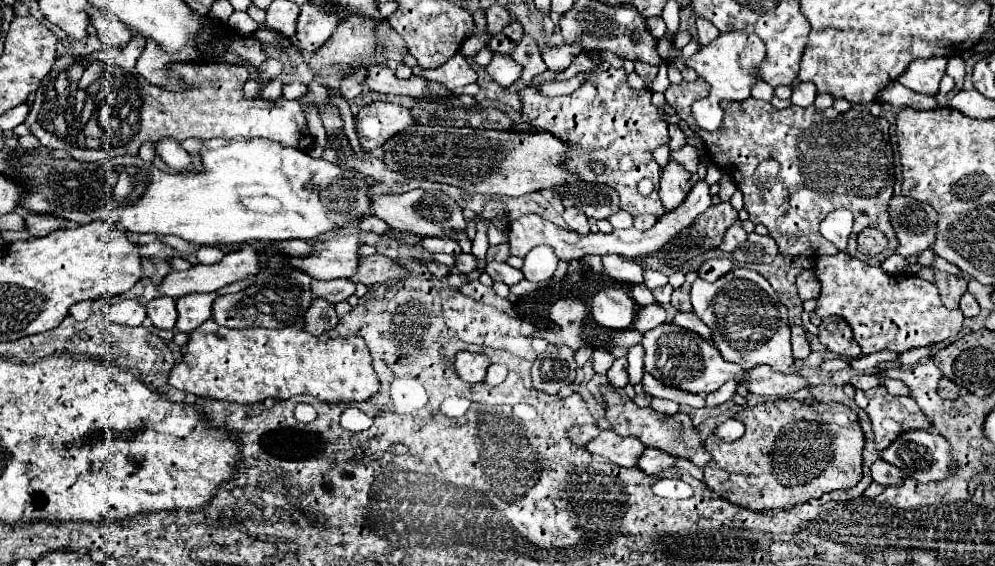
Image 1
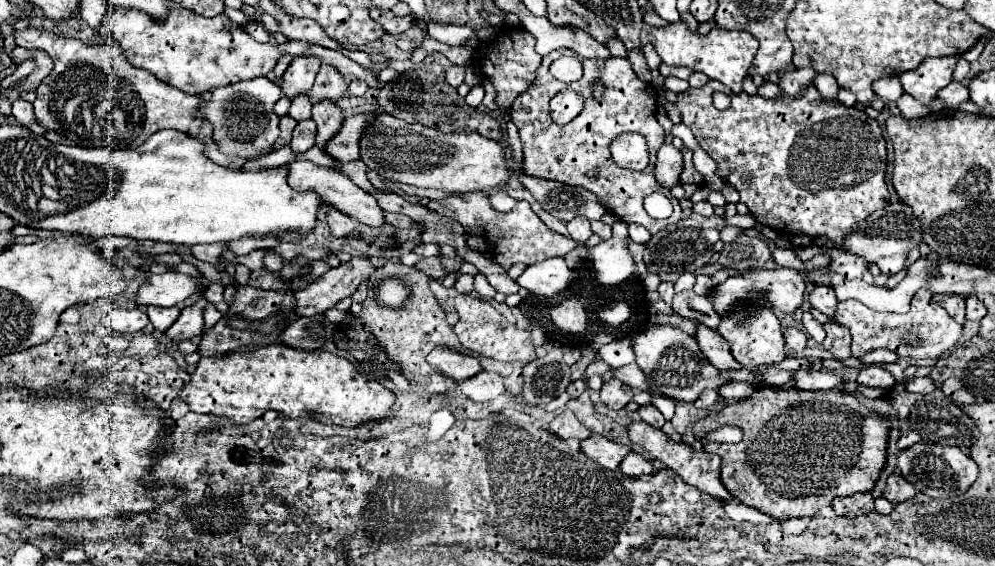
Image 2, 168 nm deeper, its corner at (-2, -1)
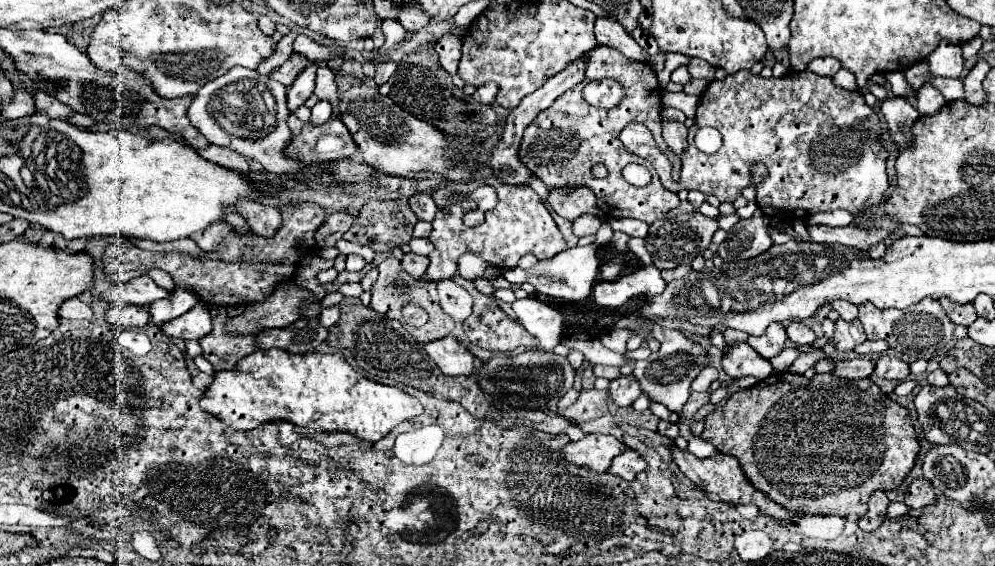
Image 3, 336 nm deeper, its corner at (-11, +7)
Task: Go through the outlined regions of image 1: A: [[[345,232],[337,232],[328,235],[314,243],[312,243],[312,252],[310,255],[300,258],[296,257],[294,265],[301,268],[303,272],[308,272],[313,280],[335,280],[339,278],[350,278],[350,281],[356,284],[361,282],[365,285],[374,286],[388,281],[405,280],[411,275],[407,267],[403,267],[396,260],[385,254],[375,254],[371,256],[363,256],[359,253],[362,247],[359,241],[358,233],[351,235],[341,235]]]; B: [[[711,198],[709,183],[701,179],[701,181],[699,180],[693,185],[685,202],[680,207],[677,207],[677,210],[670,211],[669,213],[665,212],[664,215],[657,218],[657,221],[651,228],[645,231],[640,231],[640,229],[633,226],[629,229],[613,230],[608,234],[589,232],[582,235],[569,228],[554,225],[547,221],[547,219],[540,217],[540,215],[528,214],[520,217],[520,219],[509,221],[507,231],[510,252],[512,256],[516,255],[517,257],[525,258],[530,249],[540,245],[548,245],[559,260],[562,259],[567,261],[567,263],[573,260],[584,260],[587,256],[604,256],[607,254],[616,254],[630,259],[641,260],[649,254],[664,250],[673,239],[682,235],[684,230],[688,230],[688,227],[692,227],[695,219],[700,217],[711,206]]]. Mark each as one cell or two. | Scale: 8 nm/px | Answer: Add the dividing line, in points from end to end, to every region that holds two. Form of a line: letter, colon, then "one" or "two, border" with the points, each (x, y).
A: two, border (361, 255), (359, 258), (359, 268), (352, 278)
B: one

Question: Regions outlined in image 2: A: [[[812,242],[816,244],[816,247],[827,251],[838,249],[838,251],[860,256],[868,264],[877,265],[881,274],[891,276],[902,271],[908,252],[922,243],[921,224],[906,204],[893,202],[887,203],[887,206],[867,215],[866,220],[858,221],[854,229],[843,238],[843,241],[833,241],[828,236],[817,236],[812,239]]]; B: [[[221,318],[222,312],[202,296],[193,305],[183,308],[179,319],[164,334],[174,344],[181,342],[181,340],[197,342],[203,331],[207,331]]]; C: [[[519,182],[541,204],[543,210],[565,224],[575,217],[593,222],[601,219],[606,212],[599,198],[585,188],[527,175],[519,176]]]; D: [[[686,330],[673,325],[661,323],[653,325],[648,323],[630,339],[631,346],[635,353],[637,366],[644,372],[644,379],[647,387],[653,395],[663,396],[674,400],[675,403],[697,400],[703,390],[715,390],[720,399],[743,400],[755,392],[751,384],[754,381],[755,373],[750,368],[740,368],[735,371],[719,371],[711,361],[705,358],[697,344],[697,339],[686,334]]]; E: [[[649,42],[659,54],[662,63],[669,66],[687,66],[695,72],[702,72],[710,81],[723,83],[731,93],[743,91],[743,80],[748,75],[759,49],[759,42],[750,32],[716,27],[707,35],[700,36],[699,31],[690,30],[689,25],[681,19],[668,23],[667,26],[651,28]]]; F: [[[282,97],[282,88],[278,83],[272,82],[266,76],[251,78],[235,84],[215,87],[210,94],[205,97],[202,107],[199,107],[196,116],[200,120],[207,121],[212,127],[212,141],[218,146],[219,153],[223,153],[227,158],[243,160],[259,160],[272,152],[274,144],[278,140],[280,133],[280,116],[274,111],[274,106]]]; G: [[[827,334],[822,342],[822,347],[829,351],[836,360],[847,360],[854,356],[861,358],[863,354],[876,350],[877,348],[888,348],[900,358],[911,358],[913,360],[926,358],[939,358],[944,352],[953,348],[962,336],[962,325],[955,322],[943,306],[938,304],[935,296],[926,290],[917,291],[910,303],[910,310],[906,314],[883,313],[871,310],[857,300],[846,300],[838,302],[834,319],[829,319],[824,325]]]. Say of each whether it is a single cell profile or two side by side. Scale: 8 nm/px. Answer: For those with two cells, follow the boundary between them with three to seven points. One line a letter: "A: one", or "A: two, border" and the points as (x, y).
A: one
B: two, border (208, 303), (203, 308), (204, 330)
C: one
D: two, border (750, 384), (745, 381), (726, 381), (715, 390)
E: one
F: one
G: two, border (833, 319), (850, 331), (850, 351), (852, 355)

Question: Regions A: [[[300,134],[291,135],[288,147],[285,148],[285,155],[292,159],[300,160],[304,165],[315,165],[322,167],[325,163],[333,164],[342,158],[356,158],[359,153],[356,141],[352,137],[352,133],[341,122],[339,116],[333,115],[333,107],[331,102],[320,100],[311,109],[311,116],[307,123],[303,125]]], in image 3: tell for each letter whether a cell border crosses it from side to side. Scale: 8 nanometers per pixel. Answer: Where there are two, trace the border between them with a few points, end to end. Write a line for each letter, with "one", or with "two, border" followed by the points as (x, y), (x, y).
A: two, border (332, 114), (329, 119), (319, 125), (307, 123)

